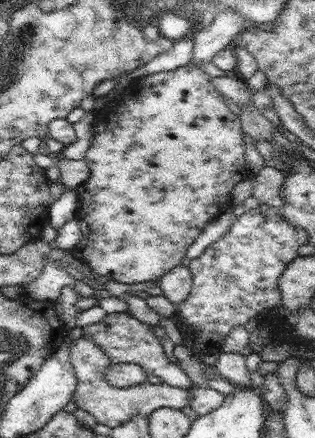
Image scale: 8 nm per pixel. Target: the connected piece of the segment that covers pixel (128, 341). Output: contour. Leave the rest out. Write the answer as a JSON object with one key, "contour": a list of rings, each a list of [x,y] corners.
{"contour":[[[127,312],[108,313],[102,321],[82,327],[84,334],[82,337],[88,337],[95,340],[98,346],[101,346],[110,357],[113,364],[137,364],[146,371],[147,375],[154,375],[161,378],[166,385],[176,386],[180,389],[190,389],[192,384],[190,378],[180,365],[171,362],[164,353],[162,343],[152,331],[152,326],[148,323],[138,320]]]}

